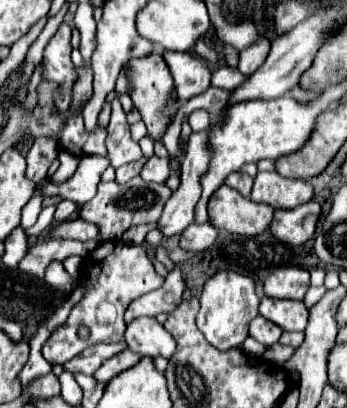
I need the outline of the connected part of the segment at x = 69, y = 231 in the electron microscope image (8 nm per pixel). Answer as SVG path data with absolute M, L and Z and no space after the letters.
M76 219L70 223L60 223L54 231L52 237L60 237L60 239L76 239L76 241L96 241L98 245L102 243L100 237L100 229L96 229L96 225L84 221L84 219Z

